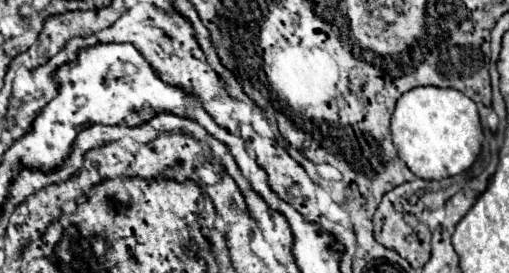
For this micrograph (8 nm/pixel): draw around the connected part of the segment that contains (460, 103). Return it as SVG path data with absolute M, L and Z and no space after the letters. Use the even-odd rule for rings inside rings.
M416 87L404 93L392 113L392 141L398 157L420 179L440 181L464 173L480 155L484 135L478 119L478 107L456 89Z

